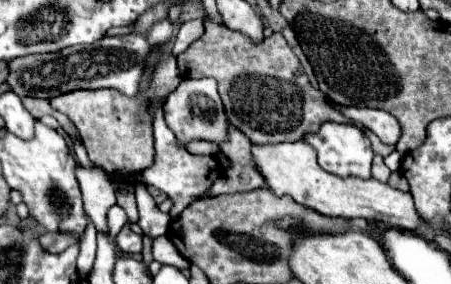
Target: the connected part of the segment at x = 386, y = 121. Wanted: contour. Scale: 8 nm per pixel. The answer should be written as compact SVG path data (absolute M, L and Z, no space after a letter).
M335 105L337 111L341 111L345 117L351 117L351 121L361 123L363 127L371 129L383 143L397 143L399 139L399 123L397 119L381 109L369 109L369 107L343 107Z

